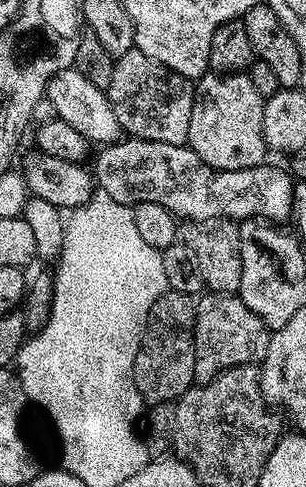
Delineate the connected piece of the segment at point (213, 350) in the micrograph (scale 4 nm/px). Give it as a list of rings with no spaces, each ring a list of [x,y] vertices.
[[[211,292],[205,293],[196,302],[196,330],[192,335],[194,336],[194,376],[196,382],[200,384],[214,380],[223,370],[263,360],[272,339],[268,325],[258,316],[254,316],[254,312],[246,308],[241,298],[234,294]]]

